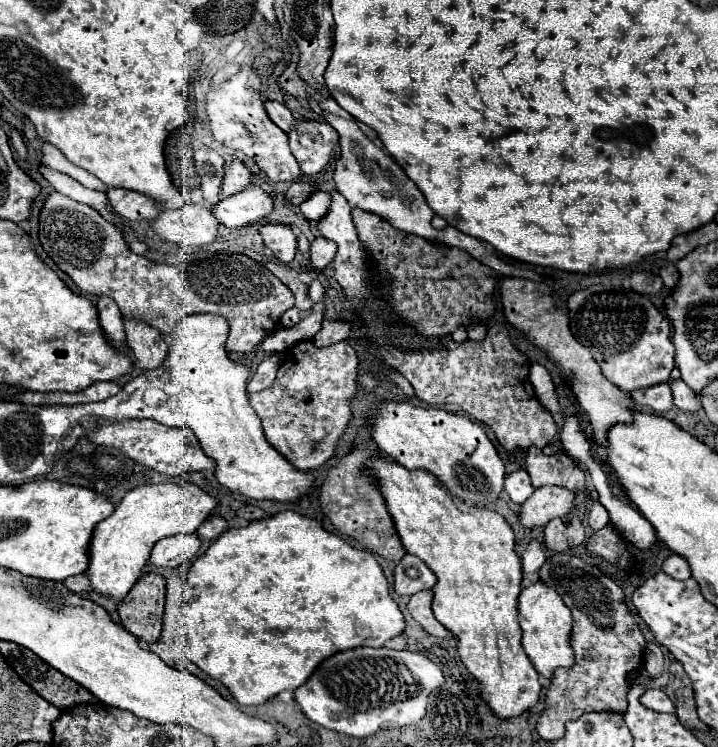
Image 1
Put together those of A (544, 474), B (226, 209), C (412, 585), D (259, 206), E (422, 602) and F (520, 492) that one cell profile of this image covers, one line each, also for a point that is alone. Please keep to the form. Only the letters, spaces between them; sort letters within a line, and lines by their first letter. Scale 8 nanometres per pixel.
A
B D
C
E
F

